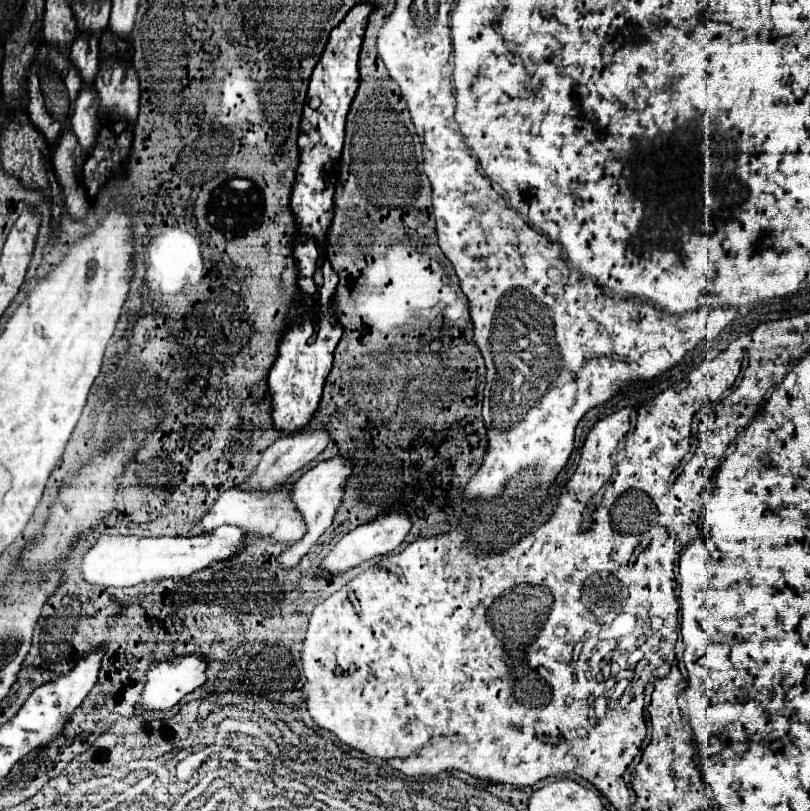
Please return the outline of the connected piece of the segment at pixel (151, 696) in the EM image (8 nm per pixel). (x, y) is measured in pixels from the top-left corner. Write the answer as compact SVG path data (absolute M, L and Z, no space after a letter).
M198 654L192 656L178 656L166 662L160 662L158 666L154 666L144 682L144 688L140 692L140 706L144 710L156 712L156 710L168 710L172 706L176 706L186 694L190 694L192 690L196 690L198 686L202 686L206 680L206 662L204 658L200 658Z

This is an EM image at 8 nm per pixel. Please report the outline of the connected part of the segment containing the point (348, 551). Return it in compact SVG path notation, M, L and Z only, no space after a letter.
M388 514L384 518L376 518L376 522L368 522L364 526L358 526L356 530L352 530L350 534L346 534L332 550L326 558L322 558L322 562L318 564L316 568L316 574L330 574L330 576L336 576L336 574L342 574L366 560L372 560L376 556L384 556L392 550L396 550L402 540L406 538L406 534L410 532L410 522L408 518L404 518L402 514Z

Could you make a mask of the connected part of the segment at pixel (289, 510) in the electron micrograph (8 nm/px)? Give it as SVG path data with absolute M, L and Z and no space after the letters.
M284 484L282 490L276 490L272 494L248 494L248 492L234 490L234 488L226 490L224 494L220 494L220 498L216 498L216 502L210 506L210 510L206 514L202 514L202 518L196 522L196 528L202 534L210 534L216 528L226 524L226 526L240 528L246 536L268 538L272 542L296 542L306 534L306 530L304 530L304 522L302 522L300 514L290 504L286 488L288 488L288 484Z

